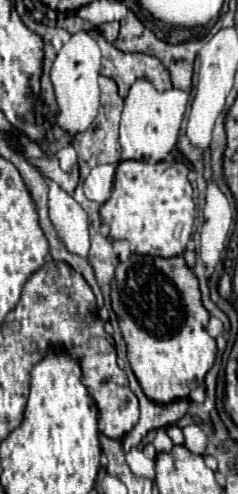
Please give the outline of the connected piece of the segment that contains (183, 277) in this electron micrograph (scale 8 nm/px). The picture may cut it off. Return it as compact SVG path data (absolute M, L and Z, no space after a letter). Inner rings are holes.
M132 253L126 261L116 267L114 287L112 287L112 309L118 313L118 323L122 337L128 345L130 367L140 381L144 393L156 403L170 403L196 387L196 381L204 381L204 375L214 365L216 341L208 335L208 311L202 307L198 279L194 271L186 265L182 255L176 257L152 257Z

